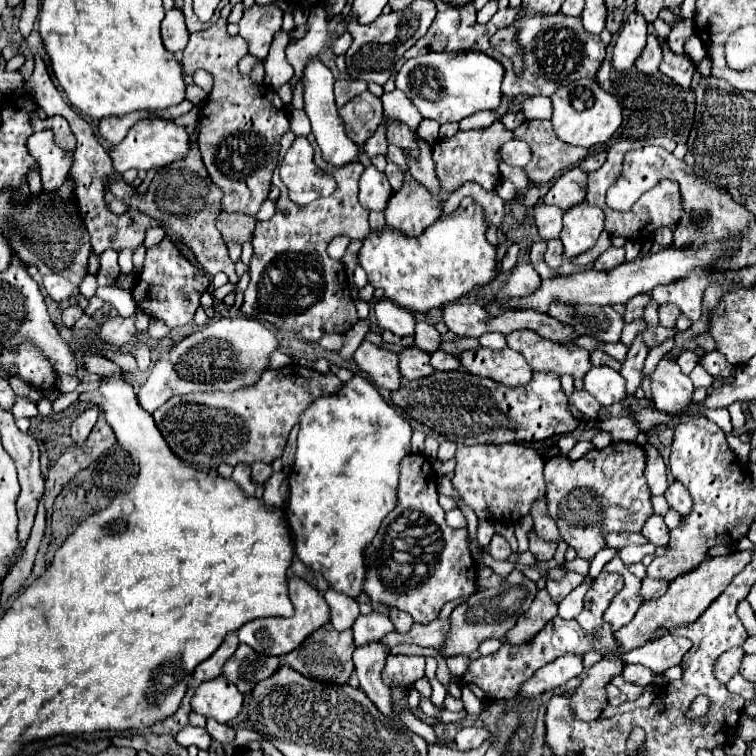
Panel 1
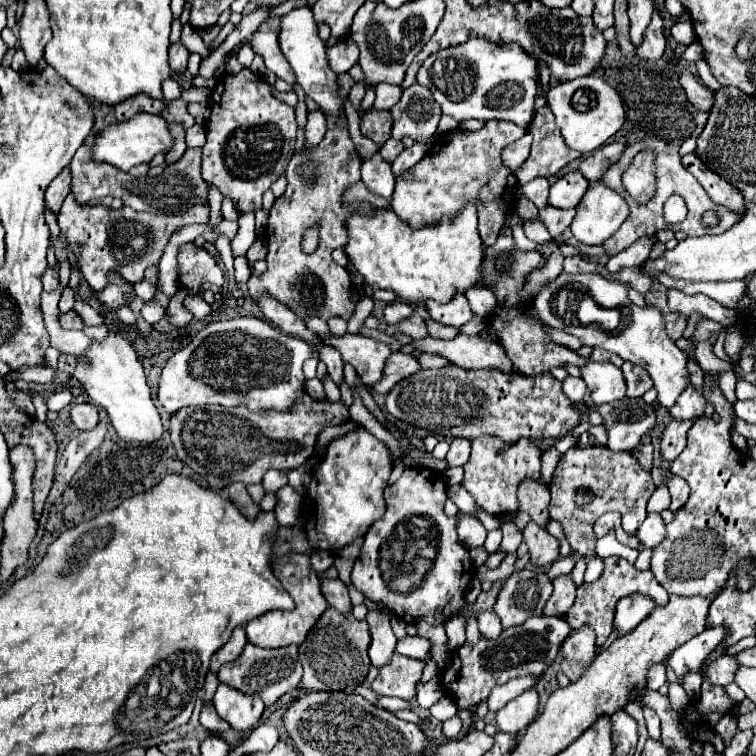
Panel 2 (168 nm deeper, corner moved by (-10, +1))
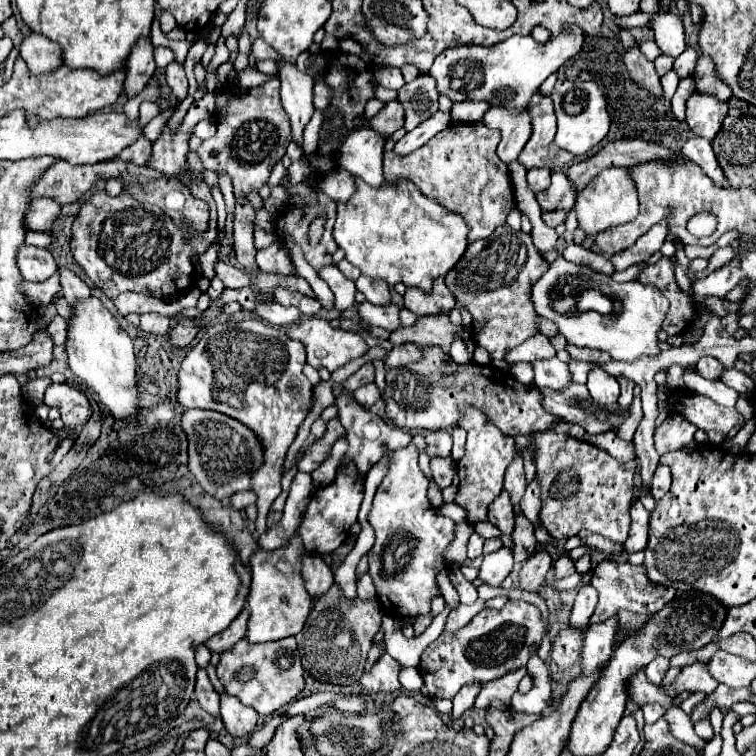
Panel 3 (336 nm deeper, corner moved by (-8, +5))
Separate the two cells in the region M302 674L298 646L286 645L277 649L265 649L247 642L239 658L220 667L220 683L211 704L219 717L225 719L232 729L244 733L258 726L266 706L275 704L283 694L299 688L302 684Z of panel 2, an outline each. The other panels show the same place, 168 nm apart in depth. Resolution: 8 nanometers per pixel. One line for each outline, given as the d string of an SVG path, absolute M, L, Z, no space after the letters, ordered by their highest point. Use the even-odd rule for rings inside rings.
M247 642L239 658L224 663L218 671L220 683L242 691L246 695L260 697L265 706L275 704L285 693L290 693L302 684L302 663L298 646L286 645L277 649L265 649Z
M219 683L214 695L211 704L232 729L244 733L258 726L266 708L260 697L246 695L224 683Z

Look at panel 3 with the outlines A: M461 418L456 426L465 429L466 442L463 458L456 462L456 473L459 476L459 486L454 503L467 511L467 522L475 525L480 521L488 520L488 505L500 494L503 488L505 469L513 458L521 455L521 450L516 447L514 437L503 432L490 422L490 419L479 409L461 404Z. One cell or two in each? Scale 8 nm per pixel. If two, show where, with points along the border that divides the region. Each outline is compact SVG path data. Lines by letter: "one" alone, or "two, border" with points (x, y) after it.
A: one

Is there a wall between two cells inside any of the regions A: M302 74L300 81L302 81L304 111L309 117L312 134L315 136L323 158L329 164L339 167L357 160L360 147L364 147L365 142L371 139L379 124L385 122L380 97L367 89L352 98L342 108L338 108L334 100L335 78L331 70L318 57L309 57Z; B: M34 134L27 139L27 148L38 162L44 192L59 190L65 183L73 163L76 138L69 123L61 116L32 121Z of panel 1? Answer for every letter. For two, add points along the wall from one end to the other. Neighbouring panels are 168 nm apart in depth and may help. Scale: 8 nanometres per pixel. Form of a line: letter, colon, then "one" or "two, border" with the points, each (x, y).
A: two, border (338, 108), (338, 114), (343, 122), (344, 131), (359, 147)
B: two, border (34, 132), (48, 130), (53, 137), (54, 143), (63, 152), (71, 153)

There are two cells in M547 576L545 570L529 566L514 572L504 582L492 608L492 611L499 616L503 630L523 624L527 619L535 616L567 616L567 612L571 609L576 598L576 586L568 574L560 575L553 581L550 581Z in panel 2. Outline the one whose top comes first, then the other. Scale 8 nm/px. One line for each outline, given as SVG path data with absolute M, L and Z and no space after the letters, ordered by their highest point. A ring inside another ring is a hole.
M529 566L521 569L521 571L514 572L504 582L503 588L498 593L492 608L492 611L499 616L503 630L523 624L531 617L542 616L543 609L551 598L554 589L552 581L547 576L545 570Z
M568 574L554 578L552 584L554 589L543 609L542 616L567 616L567 612L571 609L576 598L576 586Z

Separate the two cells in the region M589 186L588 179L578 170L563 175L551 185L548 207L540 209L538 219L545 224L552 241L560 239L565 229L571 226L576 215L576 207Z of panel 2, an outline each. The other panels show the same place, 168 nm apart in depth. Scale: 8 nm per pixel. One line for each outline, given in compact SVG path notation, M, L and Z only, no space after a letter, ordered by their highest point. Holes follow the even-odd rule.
M571 171L551 185L548 205L559 209L576 208L589 186L590 182L581 171Z
M545 207L540 209L538 212L538 219L545 224L547 231L552 237L552 241L557 241L560 239L560 235L565 231L565 229L571 226L573 218L576 215L576 208L572 209L559 209L557 207Z

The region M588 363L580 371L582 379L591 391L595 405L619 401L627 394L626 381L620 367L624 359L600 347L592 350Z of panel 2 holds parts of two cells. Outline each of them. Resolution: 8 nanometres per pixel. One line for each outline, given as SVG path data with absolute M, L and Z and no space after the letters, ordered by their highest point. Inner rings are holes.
M595 347L592 350L593 352L591 353L589 359L591 361L595 362L600 362L600 363L613 363L615 367L622 367L624 363L624 359L619 358L619 355L617 354L612 354L609 351L604 350L603 348L600 347Z
M590 360L580 368L580 371L595 405L619 401L626 396L627 386L623 372L613 363Z

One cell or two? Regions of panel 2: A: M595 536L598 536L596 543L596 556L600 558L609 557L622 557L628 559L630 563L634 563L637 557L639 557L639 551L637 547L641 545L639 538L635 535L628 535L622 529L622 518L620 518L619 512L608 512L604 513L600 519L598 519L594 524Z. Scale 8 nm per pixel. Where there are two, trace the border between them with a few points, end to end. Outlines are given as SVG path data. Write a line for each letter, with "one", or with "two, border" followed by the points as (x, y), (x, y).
A: two, border (598, 538), (611, 533), (619, 542), (636, 548)

